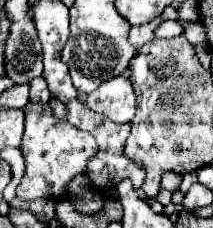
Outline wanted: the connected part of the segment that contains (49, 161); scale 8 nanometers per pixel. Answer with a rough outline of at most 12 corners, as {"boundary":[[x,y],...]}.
{"boundary":[[24,108],[22,200],[66,198],[98,146],[54,118]]}

